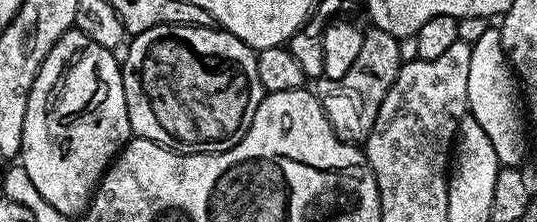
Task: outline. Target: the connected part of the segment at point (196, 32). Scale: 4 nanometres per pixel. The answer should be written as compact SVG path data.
M156 25L129 40L126 47L126 58L121 60L120 66L131 132L137 138L158 143L161 147L166 147L170 151L178 151L182 155L217 155L220 151L232 149L232 145L236 145L248 133L248 129L252 125L252 117L256 117L256 109L264 94L260 85L260 76L256 74L256 52L254 48L237 39L232 32L221 30L217 26Z

